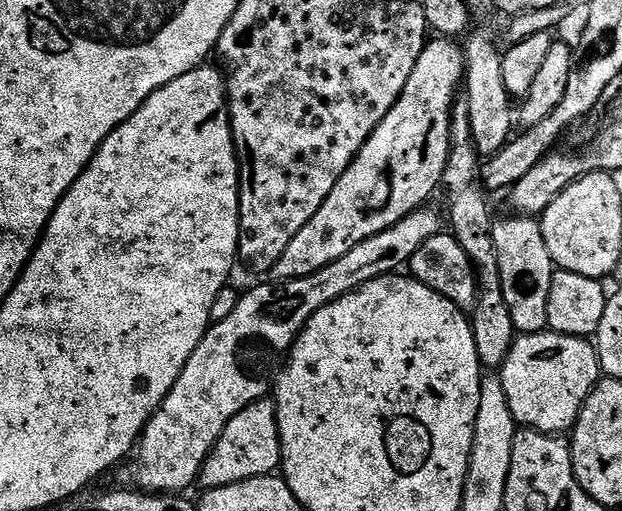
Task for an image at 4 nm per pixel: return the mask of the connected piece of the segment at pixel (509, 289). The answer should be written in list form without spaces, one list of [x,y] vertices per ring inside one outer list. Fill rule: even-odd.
[[[533,217],[497,219],[492,224],[491,238],[497,256],[497,269],[501,276],[502,295],[513,318],[514,328],[521,335],[534,335],[546,330],[547,301],[551,297],[551,281],[555,264],[545,248],[541,236],[541,223]]]

